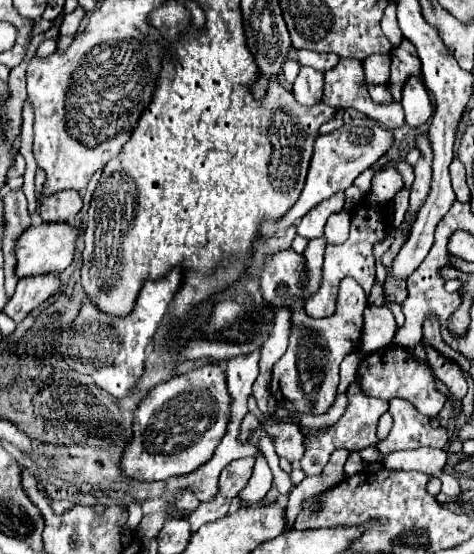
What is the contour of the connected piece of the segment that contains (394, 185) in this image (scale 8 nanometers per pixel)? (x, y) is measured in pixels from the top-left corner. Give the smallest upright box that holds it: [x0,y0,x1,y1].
[304,168,404,318]

